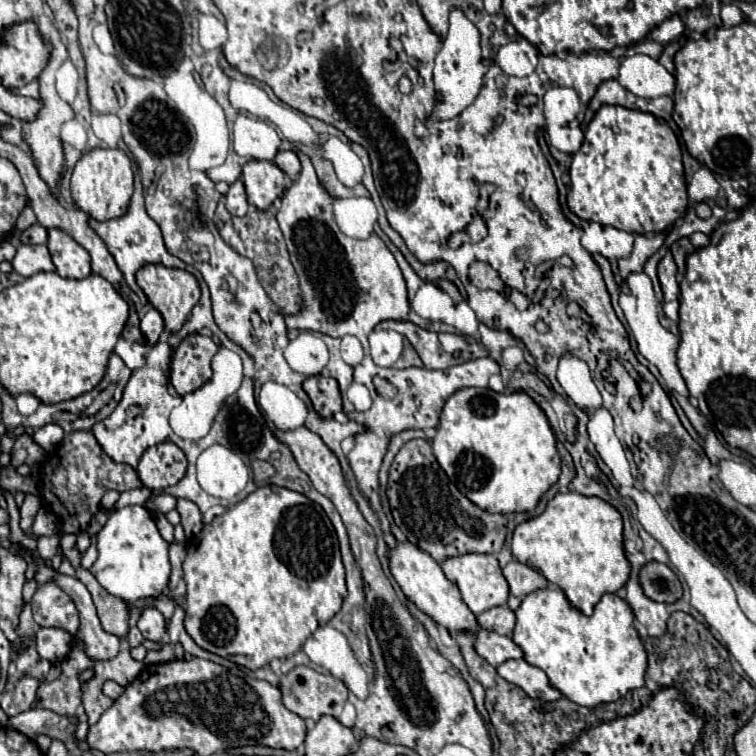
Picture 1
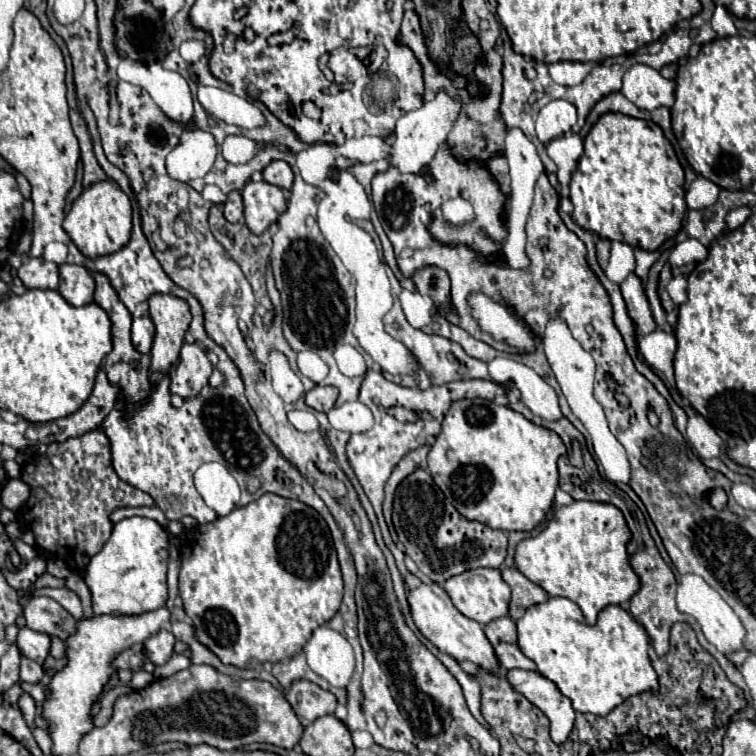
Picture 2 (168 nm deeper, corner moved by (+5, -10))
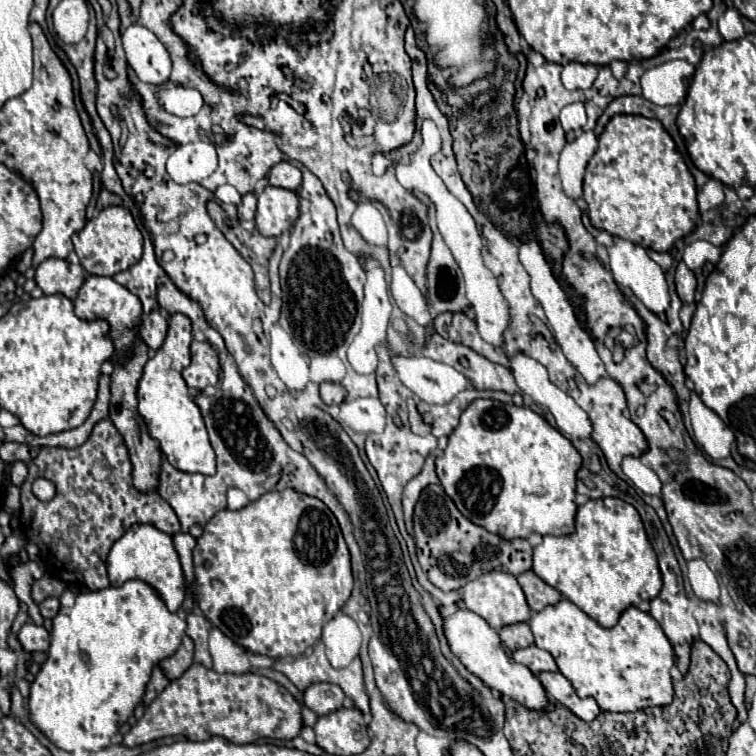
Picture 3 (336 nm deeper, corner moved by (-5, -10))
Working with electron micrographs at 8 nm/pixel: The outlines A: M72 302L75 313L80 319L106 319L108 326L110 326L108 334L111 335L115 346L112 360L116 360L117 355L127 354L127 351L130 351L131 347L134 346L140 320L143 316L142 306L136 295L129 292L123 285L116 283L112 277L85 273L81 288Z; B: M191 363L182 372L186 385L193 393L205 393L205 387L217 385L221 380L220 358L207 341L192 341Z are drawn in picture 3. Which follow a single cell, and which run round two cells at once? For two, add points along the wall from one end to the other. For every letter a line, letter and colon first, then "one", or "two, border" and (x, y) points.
A: one
B: one

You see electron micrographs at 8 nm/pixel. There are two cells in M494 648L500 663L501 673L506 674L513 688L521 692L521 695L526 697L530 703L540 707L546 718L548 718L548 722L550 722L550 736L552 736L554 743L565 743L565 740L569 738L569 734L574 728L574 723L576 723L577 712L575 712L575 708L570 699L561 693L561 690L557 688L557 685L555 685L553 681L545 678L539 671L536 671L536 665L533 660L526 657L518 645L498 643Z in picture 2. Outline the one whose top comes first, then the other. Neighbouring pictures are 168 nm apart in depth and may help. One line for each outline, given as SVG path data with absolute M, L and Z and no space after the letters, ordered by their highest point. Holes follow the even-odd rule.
M498 643L494 648L500 663L501 673L506 673L515 668L536 670L536 665L533 660L526 657L518 645L512 643Z
M511 669L505 673L509 683L530 703L540 707L548 722L555 744L565 743L576 723L575 708L553 681L536 670Z

